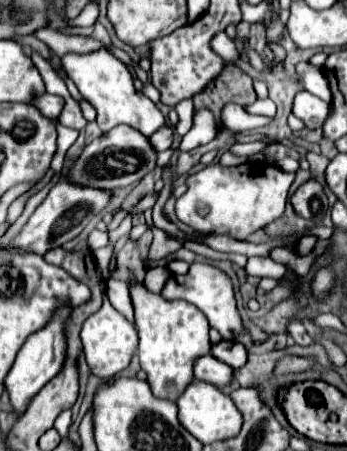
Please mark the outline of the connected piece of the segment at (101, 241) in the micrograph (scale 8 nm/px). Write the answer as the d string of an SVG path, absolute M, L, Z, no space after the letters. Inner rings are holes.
M94 230L88 237L89 248L105 247L109 243L109 237L107 232Z

